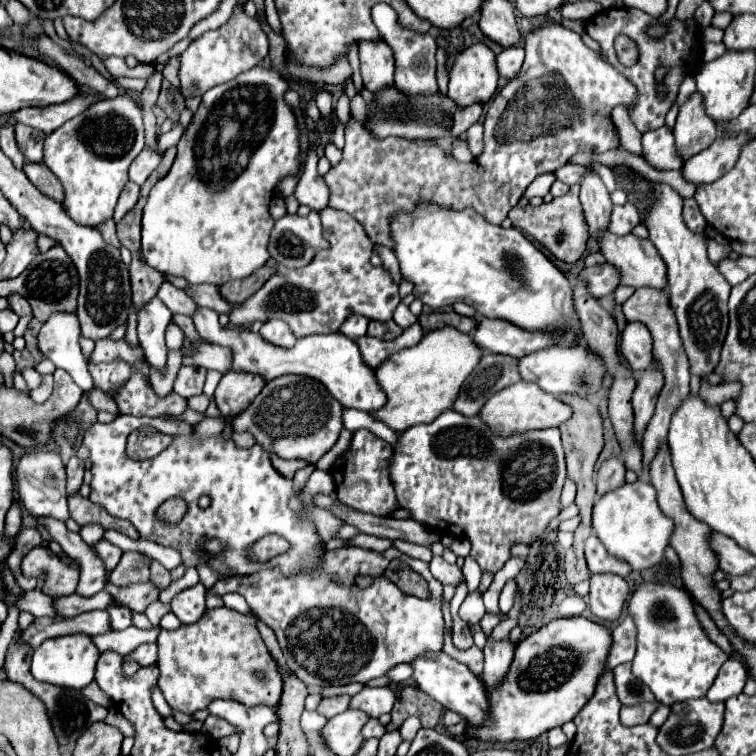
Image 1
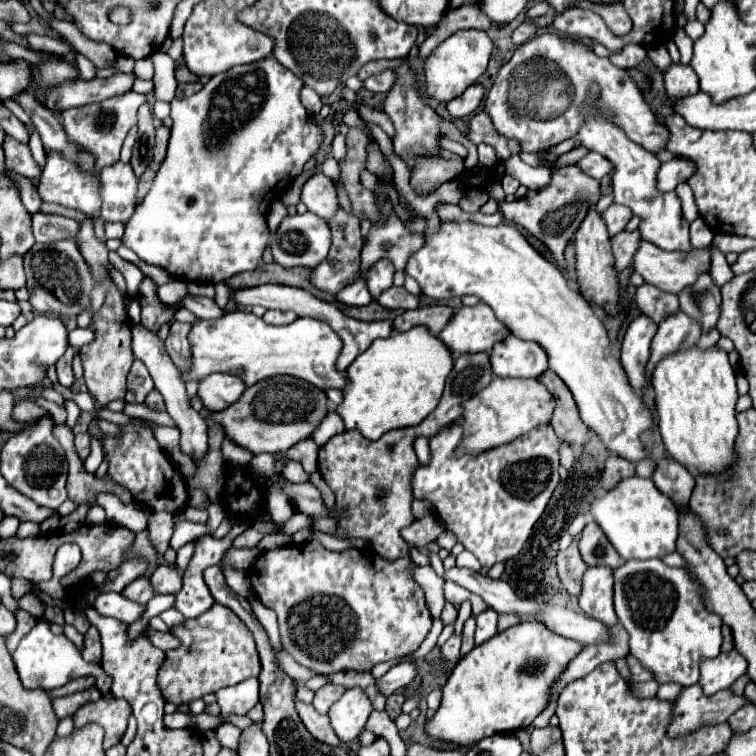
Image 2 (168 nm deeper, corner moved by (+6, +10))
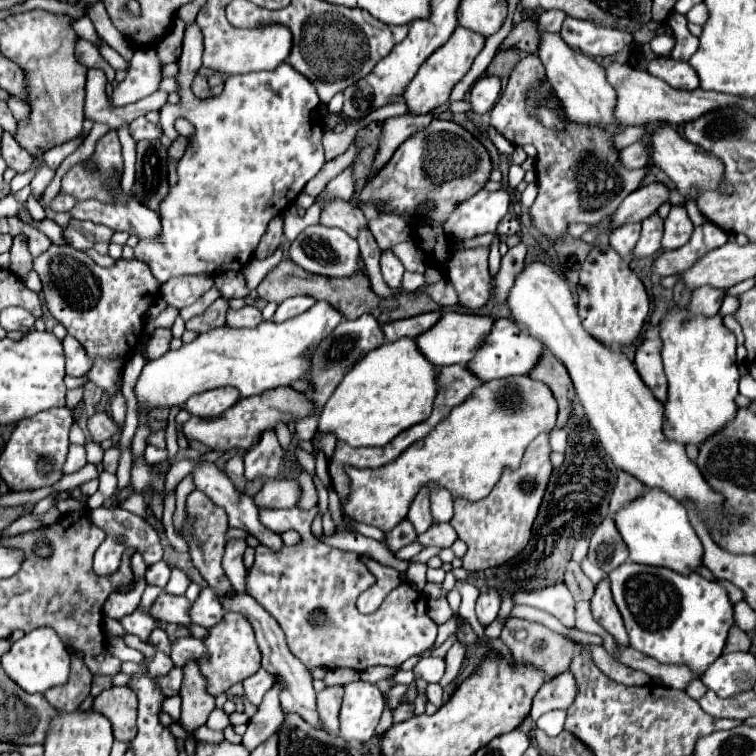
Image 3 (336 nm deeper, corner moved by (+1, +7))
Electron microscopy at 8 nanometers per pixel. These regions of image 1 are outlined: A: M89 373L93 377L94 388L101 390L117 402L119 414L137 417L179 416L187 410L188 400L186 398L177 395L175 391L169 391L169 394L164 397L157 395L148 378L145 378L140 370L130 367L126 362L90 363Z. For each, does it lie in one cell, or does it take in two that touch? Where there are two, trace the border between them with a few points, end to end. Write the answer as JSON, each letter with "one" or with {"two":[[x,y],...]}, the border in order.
{"A":{"two":[[133,368],[123,383],[112,397]]}}

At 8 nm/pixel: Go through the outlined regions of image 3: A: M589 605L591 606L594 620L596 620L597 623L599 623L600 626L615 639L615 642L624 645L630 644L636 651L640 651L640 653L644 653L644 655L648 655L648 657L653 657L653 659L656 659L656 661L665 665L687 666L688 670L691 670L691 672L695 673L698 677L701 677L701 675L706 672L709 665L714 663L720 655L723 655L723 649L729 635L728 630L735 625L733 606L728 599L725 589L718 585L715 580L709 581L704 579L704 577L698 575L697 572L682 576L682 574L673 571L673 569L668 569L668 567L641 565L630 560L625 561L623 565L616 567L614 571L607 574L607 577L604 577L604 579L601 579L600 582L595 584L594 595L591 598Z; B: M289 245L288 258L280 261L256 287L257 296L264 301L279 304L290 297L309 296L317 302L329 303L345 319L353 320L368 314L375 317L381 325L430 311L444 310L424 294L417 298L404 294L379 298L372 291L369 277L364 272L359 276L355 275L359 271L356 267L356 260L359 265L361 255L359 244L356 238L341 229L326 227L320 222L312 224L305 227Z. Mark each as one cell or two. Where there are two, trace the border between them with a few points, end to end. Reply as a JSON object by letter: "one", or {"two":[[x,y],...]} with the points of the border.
{"A":{"two":[[607,576],[611,595],[619,610],[629,643]]},"B":{"two":[[287,259],[292,260],[308,272],[324,276],[338,277],[354,274]]}}

